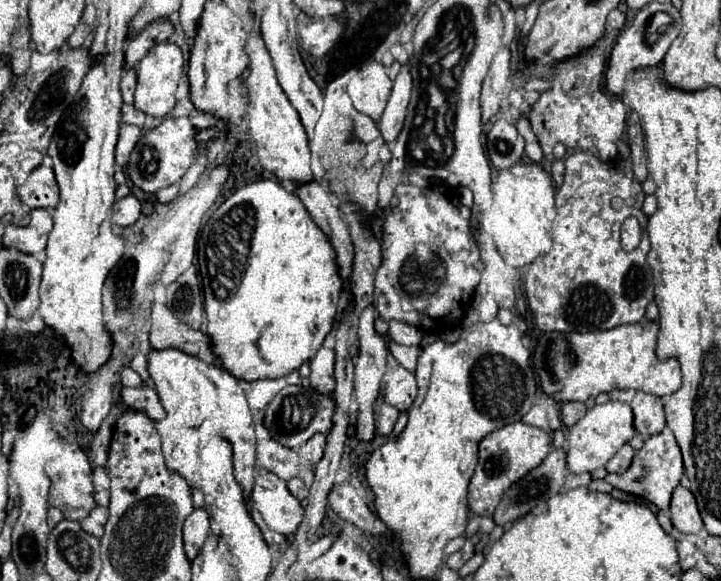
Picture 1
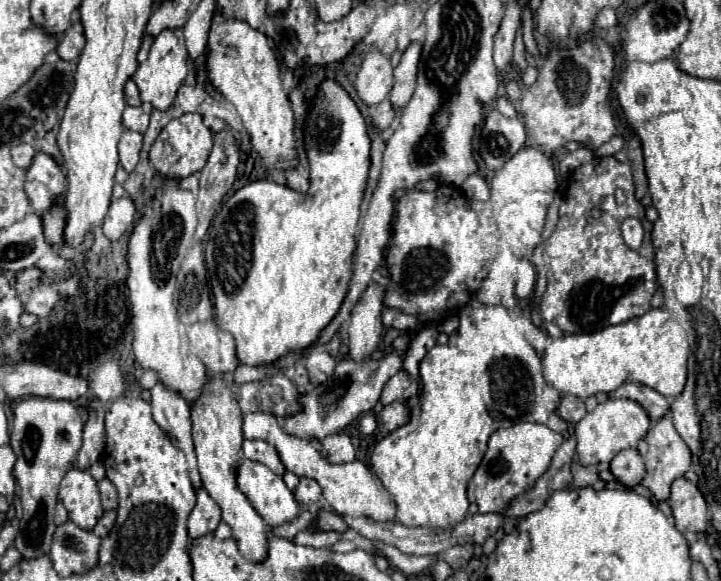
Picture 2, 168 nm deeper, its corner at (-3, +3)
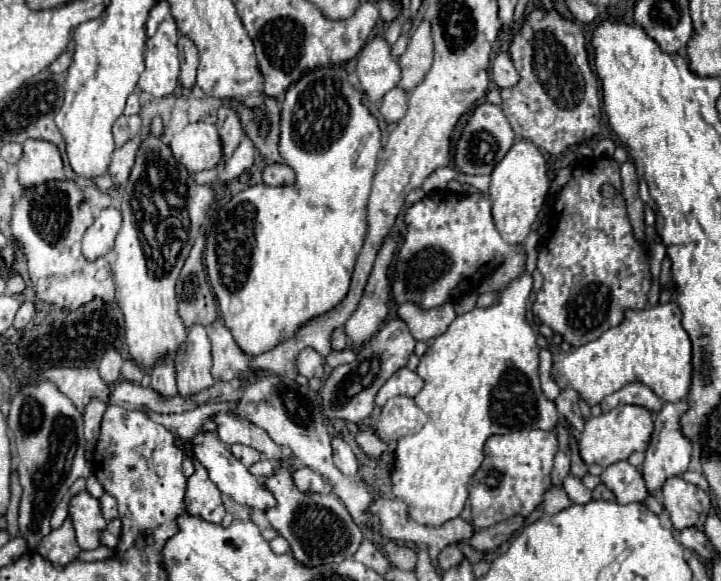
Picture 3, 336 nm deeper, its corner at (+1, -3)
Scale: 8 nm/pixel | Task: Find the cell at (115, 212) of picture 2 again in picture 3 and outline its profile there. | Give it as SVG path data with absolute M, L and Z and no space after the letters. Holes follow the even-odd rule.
M117 208L101 210L83 236L83 256L87 260L97 260L105 256L113 248L119 228L121 228L121 212Z

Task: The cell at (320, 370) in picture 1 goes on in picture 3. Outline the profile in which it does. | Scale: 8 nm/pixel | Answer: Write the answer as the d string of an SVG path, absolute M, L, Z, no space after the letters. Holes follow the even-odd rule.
M303 348L297 356L297 372L305 378L321 378L323 376L323 356L319 356L313 348Z

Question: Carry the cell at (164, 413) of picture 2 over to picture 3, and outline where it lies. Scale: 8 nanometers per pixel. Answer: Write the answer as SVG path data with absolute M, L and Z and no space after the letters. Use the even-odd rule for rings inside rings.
M165 354L151 372L151 388L155 388L163 396L175 396L177 384L175 384L175 366L169 354Z

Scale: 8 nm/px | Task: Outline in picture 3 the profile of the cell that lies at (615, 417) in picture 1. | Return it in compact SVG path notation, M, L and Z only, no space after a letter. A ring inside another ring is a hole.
M617 406L609 414L589 418L579 436L579 450L585 464L599 464L603 468L627 460L633 452L645 452L653 432L653 414L639 406Z

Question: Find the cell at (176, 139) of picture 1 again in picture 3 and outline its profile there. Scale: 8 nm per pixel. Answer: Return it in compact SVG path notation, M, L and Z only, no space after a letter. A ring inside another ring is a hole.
M191 122L171 140L173 156L191 174L217 168L223 162L223 146L217 126L211 122Z

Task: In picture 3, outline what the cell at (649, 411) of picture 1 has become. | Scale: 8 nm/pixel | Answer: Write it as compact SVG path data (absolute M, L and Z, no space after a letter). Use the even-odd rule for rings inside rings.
M631 382L627 386L623 386L619 392L607 396L601 402L601 410L609 412L617 404L637 404L637 406L645 406L651 412L659 412L663 406L663 400L659 396L655 396L655 392L651 388L647 388L643 382Z

